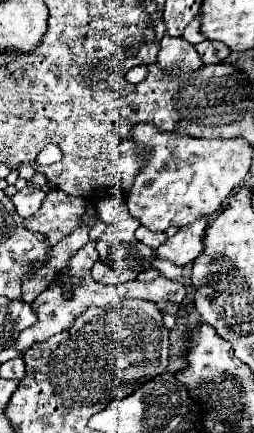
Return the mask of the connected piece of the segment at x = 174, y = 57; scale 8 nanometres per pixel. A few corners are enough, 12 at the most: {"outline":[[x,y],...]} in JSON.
{"outline":[[167,32],[157,63],[170,75],[204,65],[193,45]]}

